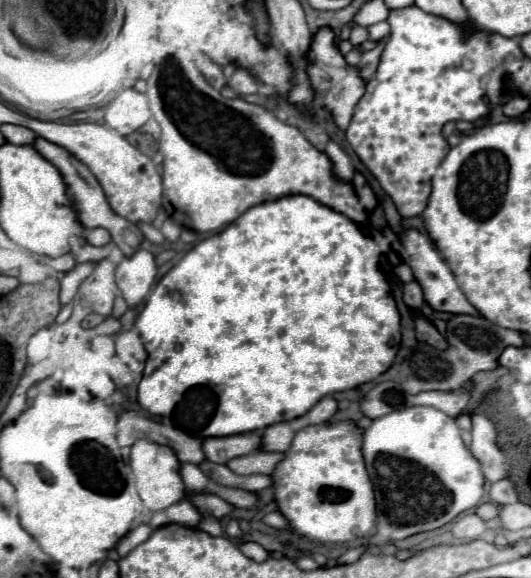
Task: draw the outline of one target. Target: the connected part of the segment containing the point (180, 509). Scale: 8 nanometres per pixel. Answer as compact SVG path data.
M182 499L180 503L174 503L164 513L166 513L168 521L182 523L182 525L190 525L190 527L196 527L198 525L198 523L192 523L192 503L188 499Z

